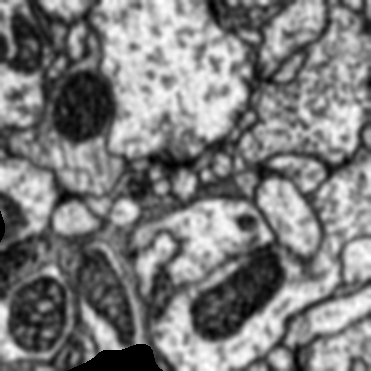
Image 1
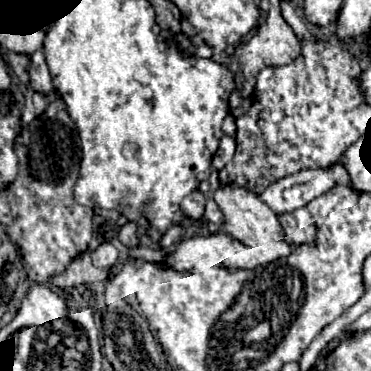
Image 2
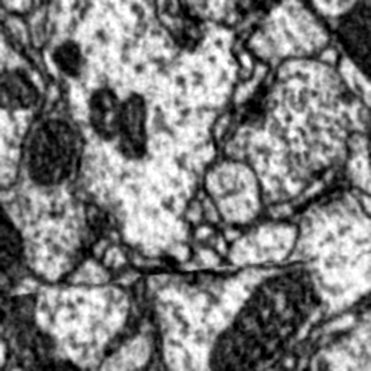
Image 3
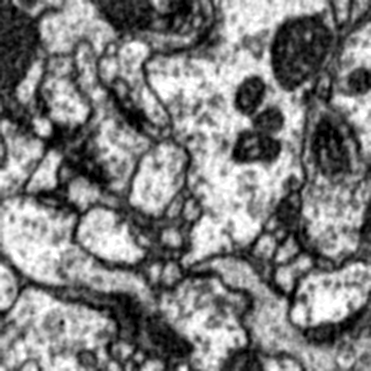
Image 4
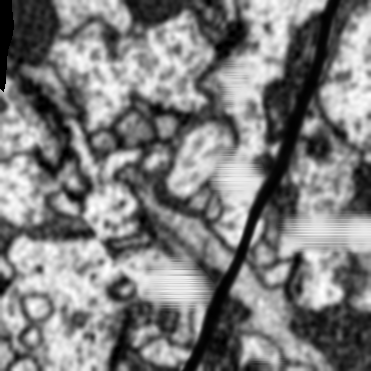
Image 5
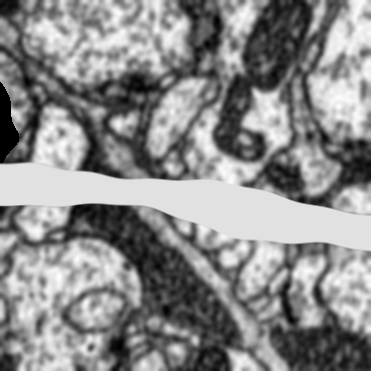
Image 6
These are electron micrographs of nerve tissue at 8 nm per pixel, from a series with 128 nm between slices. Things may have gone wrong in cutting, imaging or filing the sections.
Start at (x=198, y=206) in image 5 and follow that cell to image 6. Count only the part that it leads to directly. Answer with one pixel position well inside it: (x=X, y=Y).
(x=173, y=169)

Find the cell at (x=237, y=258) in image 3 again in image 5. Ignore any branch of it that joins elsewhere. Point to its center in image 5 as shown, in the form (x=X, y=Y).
(x=110, y=212)

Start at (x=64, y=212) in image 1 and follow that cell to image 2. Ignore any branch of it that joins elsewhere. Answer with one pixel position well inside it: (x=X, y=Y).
(x=81, y=271)

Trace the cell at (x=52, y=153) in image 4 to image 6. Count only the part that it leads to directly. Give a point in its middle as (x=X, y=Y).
(x=129, y=37)

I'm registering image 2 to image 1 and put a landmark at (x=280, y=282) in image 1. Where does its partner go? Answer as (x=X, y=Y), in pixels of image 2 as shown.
(x=296, y=301)

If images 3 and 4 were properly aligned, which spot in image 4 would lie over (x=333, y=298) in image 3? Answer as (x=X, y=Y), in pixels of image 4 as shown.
(x=81, y=299)

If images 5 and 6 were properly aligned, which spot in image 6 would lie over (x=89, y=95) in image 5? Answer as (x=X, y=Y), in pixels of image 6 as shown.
(x=57, y=66)

